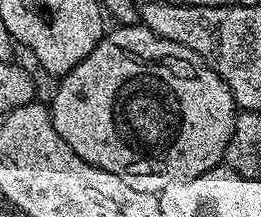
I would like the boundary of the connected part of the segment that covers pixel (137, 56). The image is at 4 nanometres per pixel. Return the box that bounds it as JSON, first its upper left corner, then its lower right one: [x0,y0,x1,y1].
[50,26,238,195]

